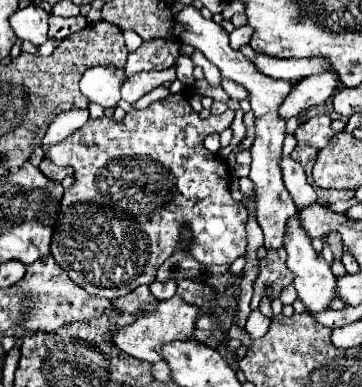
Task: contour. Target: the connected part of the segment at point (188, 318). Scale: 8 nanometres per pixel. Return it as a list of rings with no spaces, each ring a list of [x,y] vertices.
[[[177,295],[167,301],[159,301],[159,305],[147,305],[147,307],[151,307],[151,309],[143,311],[143,313],[135,313],[135,321],[131,325],[125,325],[123,329],[113,331],[107,341],[131,357],[137,357],[137,359],[149,361],[149,363],[157,363],[161,359],[155,351],[157,345],[193,337],[197,307],[185,303],[183,299],[177,299]]]

